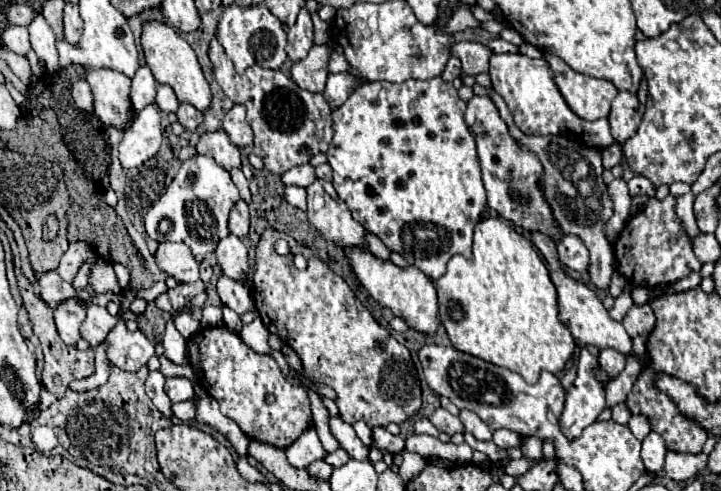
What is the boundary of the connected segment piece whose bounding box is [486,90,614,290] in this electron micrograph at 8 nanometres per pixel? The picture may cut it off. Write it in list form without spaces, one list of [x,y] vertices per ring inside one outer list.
[[[488,90],[486,94],[496,104],[502,120],[508,126],[510,136],[520,144],[520,148],[538,156],[538,160],[544,168],[544,174],[542,174],[538,186],[544,194],[546,204],[552,210],[552,216],[558,224],[558,230],[566,232],[566,234],[576,234],[584,240],[586,248],[590,250],[588,282],[594,284],[598,290],[606,290],[610,286],[610,278],[614,274],[612,244],[604,236],[606,220],[612,216],[612,200],[610,200],[610,196],[606,192],[606,184],[602,180],[602,170],[604,168],[602,168],[600,152],[590,150],[588,146],[582,146],[580,142],[574,142],[566,136],[526,136],[526,134],[522,134],[514,126],[512,114],[510,114],[504,98],[494,90]]]

